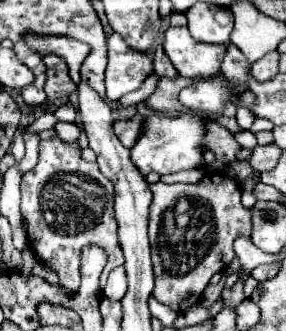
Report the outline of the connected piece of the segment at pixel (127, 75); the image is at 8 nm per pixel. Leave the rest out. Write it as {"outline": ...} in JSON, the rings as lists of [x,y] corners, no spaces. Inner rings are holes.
{"outline":[[[120,34],[108,38],[108,68],[106,68],[106,98],[116,102],[124,94],[138,90],[152,74],[152,58],[132,50]]]}

